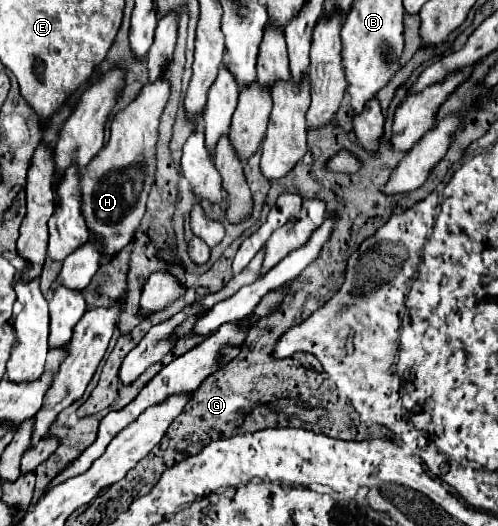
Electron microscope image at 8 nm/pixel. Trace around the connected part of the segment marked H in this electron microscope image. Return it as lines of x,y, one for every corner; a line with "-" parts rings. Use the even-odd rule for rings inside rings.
157,79
155,83
143,85
141,93
111,121
111,139
105,149
101,149
95,159
81,171
81,199
83,199
83,215
87,219
87,227
99,239
107,239
107,255
123,249
135,235
143,215
149,189
155,181
155,165
157,165
157,139
159,139
159,121
161,113
169,101
169,81

